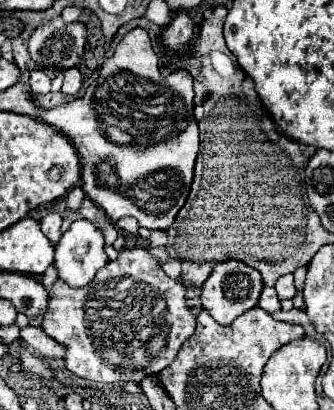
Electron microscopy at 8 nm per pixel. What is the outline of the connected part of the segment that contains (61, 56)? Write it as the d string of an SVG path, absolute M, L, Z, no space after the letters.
M59 16L45 22L41 28L37 28L37 32L33 32L33 36L29 38L29 56L39 70L69 70L81 62L85 40L85 24L67 24Z

